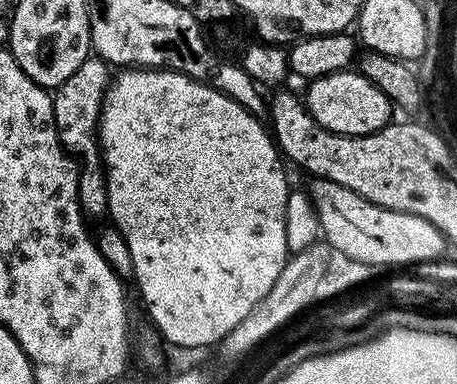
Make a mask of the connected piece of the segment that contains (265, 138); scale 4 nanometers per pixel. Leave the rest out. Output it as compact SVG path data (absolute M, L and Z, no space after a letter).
M134 67L124 69L119 72L120 76L113 78L108 85L108 92L104 95L104 104L100 110L100 154L104 157L104 172L106 173L106 189L108 190L108 215L111 222L122 233L122 237L126 237L126 245L130 245L130 257L132 258L132 274L134 276L134 284L140 290L140 295L144 298L144 303L148 306L148 315L152 318L152 323L173 343L176 347L208 347L219 344L228 333L254 307L262 297L269 293L271 285L277 280L279 273L283 269L283 265L290 258L290 252L286 245L286 201L288 200L288 192L290 184L288 184L288 175L284 172L286 168L285 160L282 158L267 126L260 124L261 120L257 116L251 115L245 107L238 105L230 97L226 97L221 91L215 87L209 87L207 83L197 83L195 79L191 79L188 75L183 75L177 71L165 71L163 69L145 69L143 67Z

